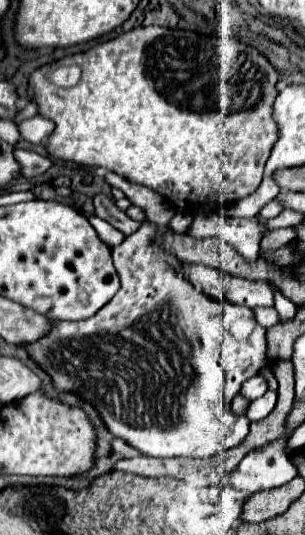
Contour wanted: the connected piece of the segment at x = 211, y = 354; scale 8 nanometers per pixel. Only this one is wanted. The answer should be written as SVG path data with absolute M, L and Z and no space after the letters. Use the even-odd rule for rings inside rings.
M142 223L142 227L136 233L128 235L122 245L118 245L118 247L112 249L112 261L114 261L114 267L116 267L118 277L120 277L120 289L108 301L108 305L104 305L96 315L92 315L88 319L82 319L82 321L54 321L52 327L50 327L50 331L44 337L40 337L34 343L24 343L24 349L36 361L36 365L44 373L50 375L52 385L58 391L78 393L84 401L88 401L98 411L98 415L104 421L106 429L114 437L126 441L128 445L132 445L134 449L138 449L142 455L150 455L150 457L212 457L216 453L222 453L222 451L226 451L230 447L240 445L240 441L248 435L250 421L246 417L234 415L230 411L230 401L240 391L240 387L242 387L242 383L246 379L254 377L262 367L268 365L268 361L264 361L264 349L266 349L264 335L266 335L266 329L256 323L254 313L250 311L250 307L232 305L228 301L216 303L216 301L212 301L208 297L202 297L200 291L196 291L188 281L184 281L182 275L178 273L180 261L174 259L174 257L170 257L168 253L164 253L156 245L156 241L154 241L156 235L160 231L164 231L164 229L168 229L168 227L158 227L158 225L152 225L152 223Z

